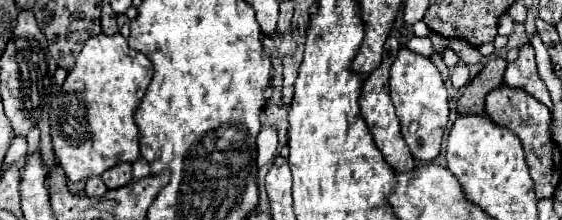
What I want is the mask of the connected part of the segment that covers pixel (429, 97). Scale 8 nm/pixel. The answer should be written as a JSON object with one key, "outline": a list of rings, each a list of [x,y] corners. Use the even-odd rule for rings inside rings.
{"outline":[[[401,48],[391,66],[391,100],[401,120],[401,134],[413,154],[413,158],[431,162],[441,148],[441,138],[447,127],[449,116],[449,96],[435,64],[409,50]]]}

